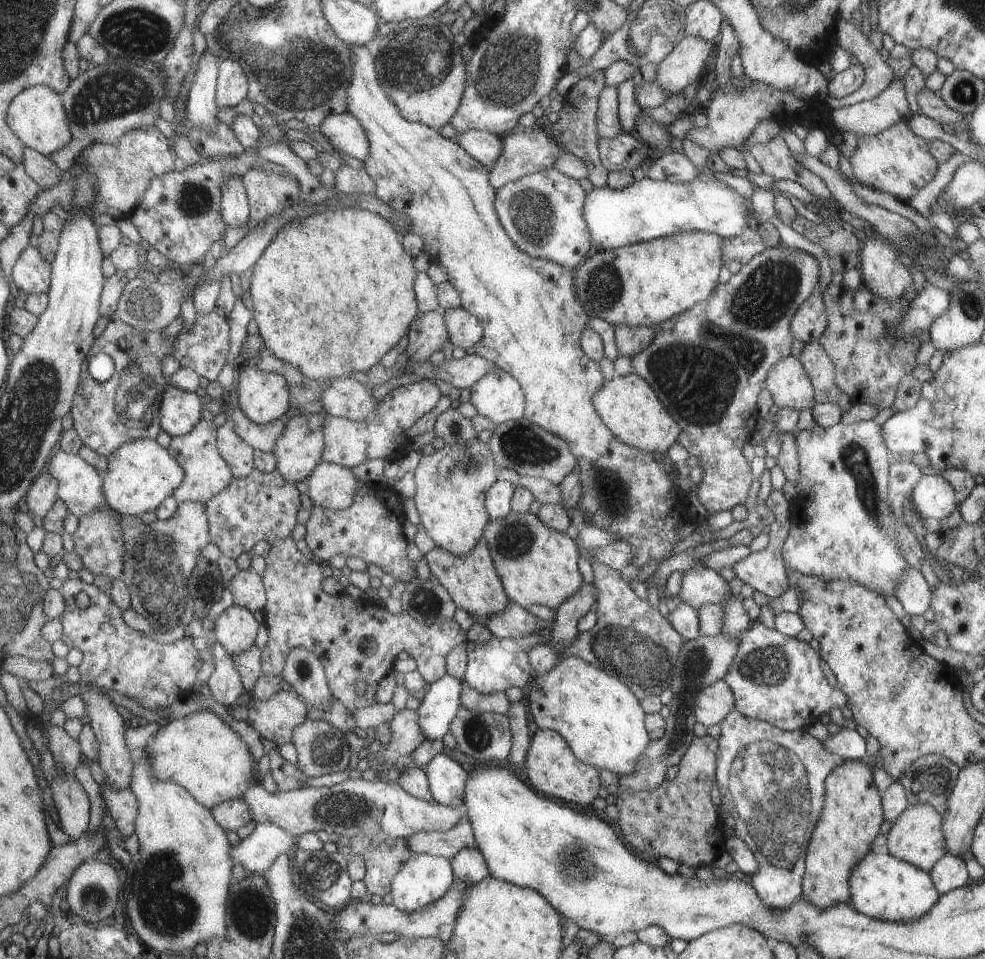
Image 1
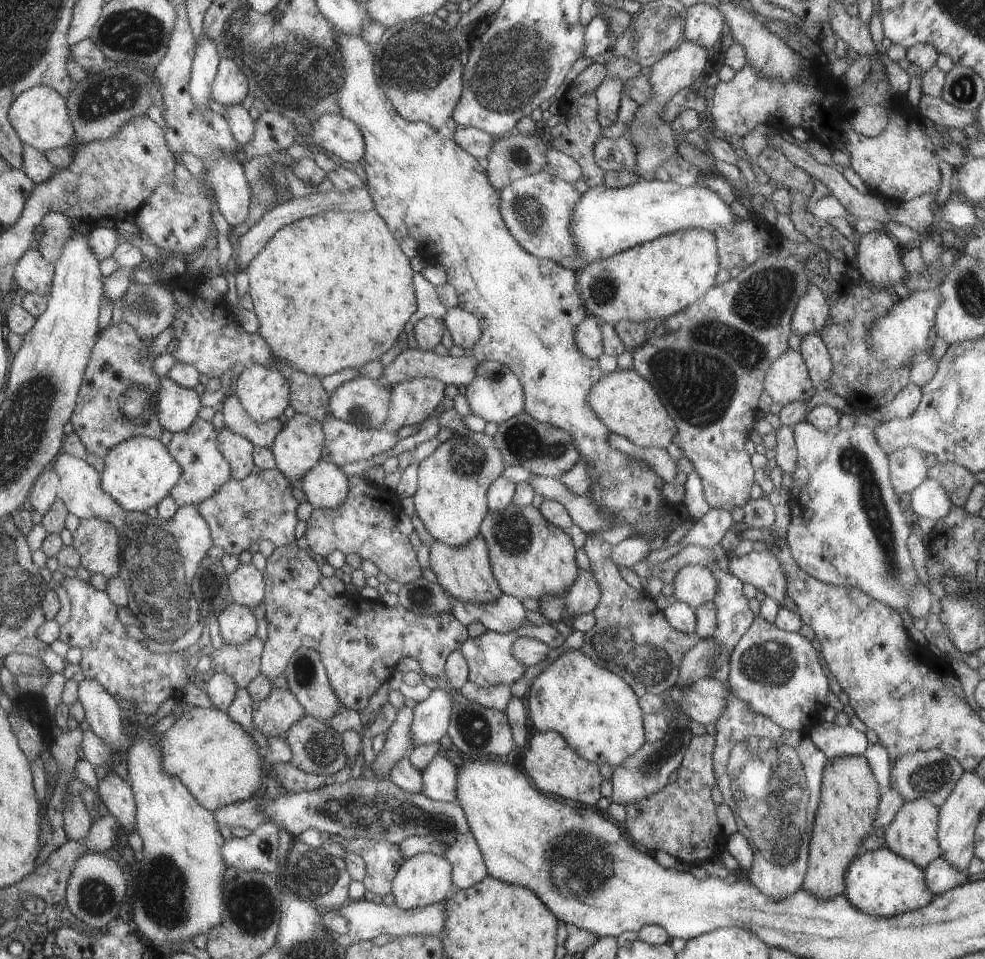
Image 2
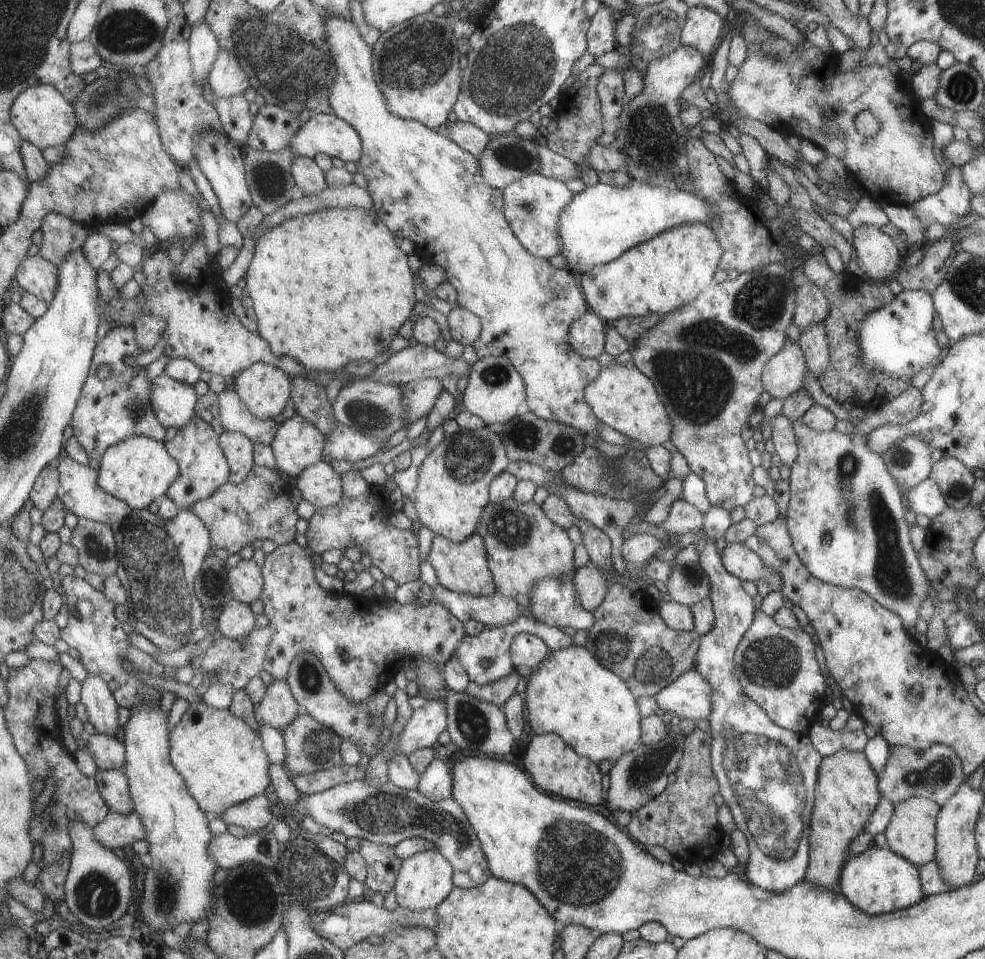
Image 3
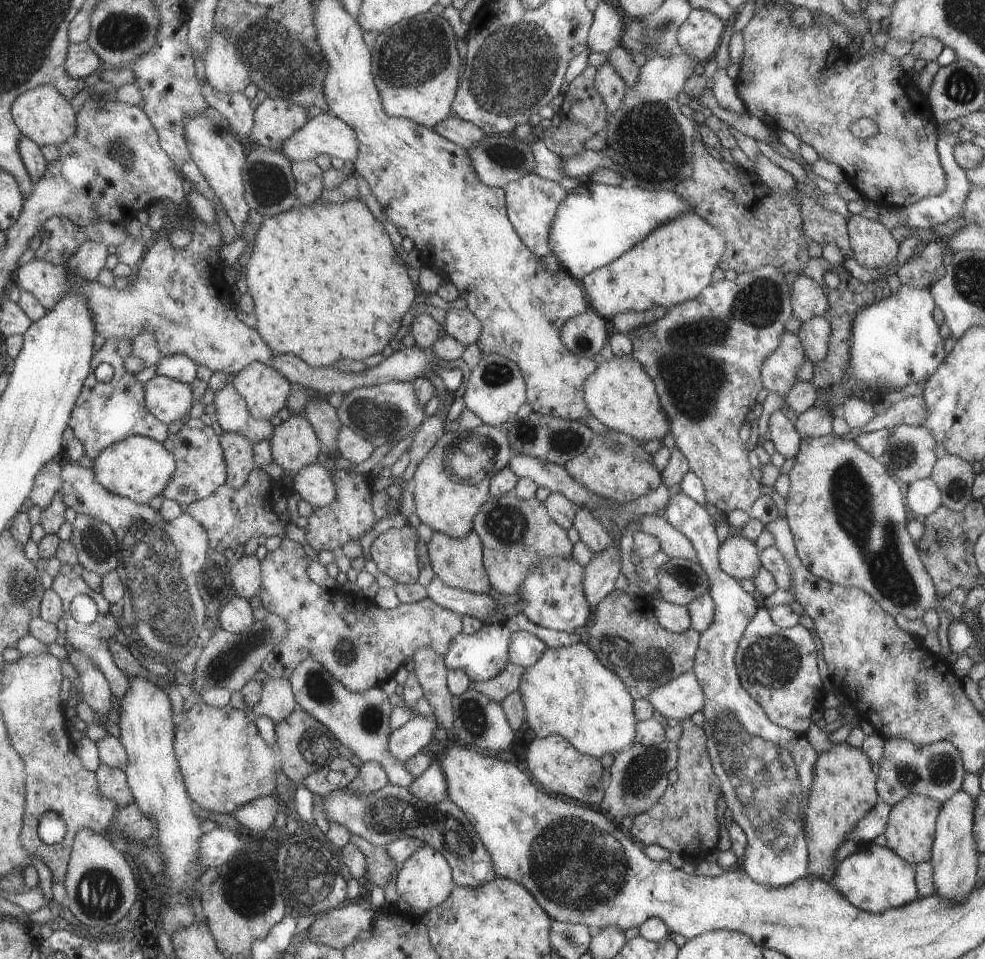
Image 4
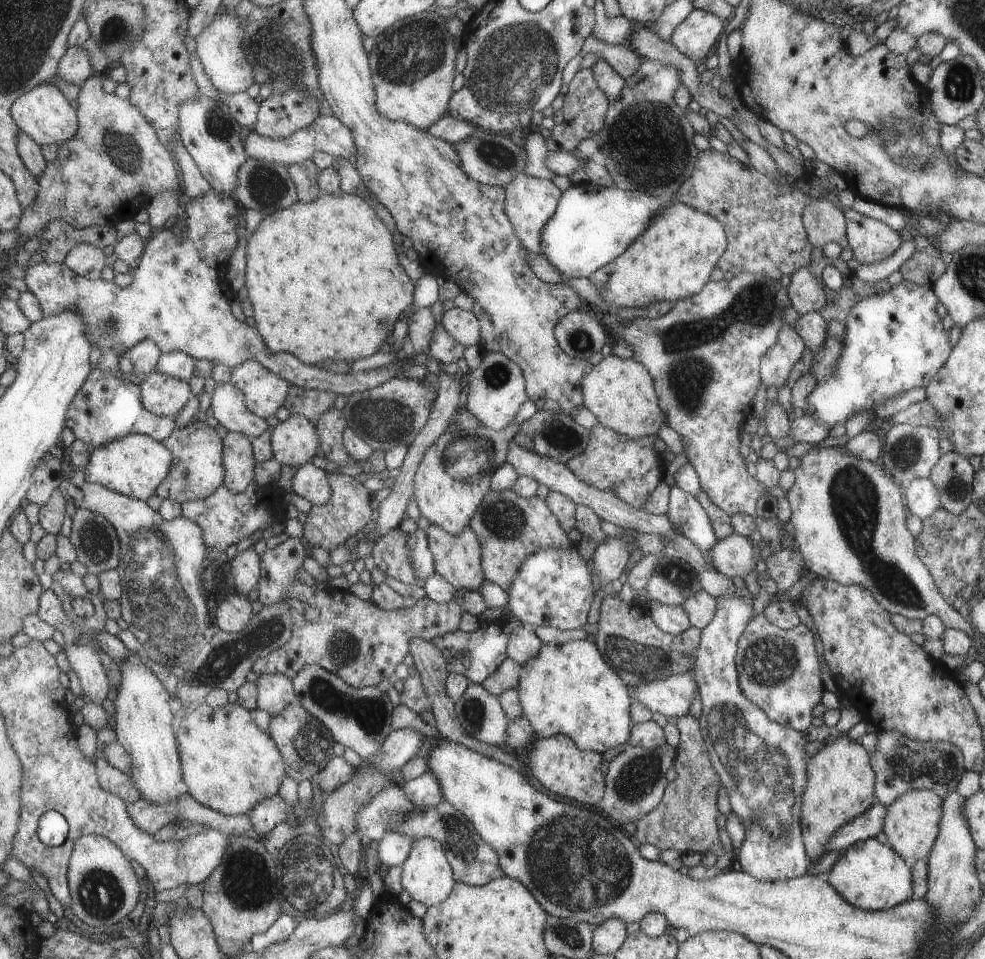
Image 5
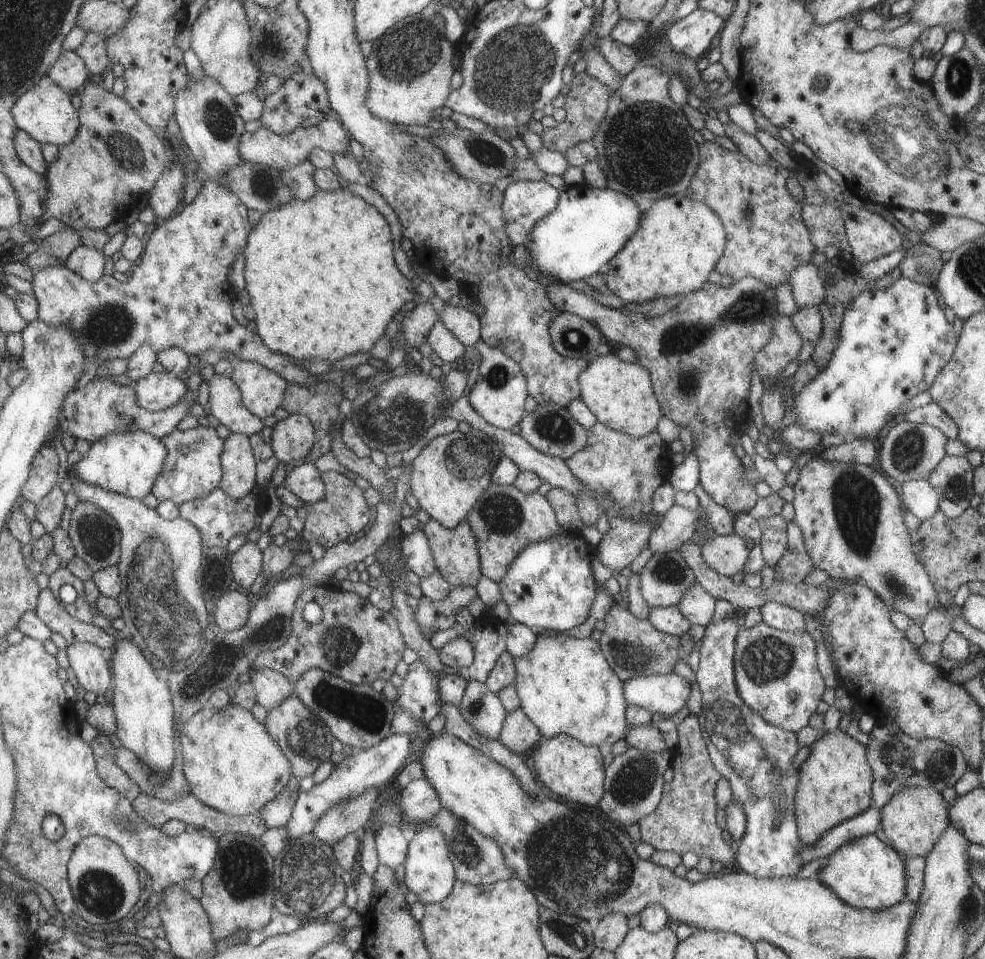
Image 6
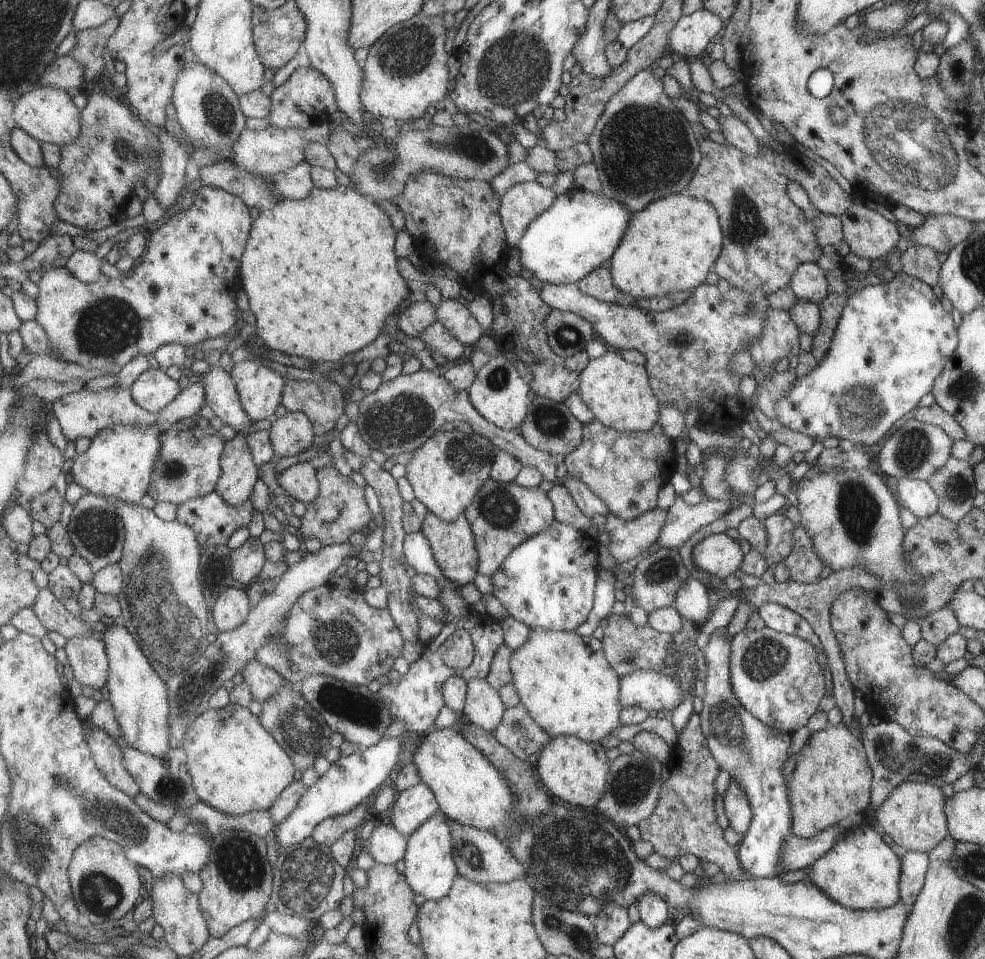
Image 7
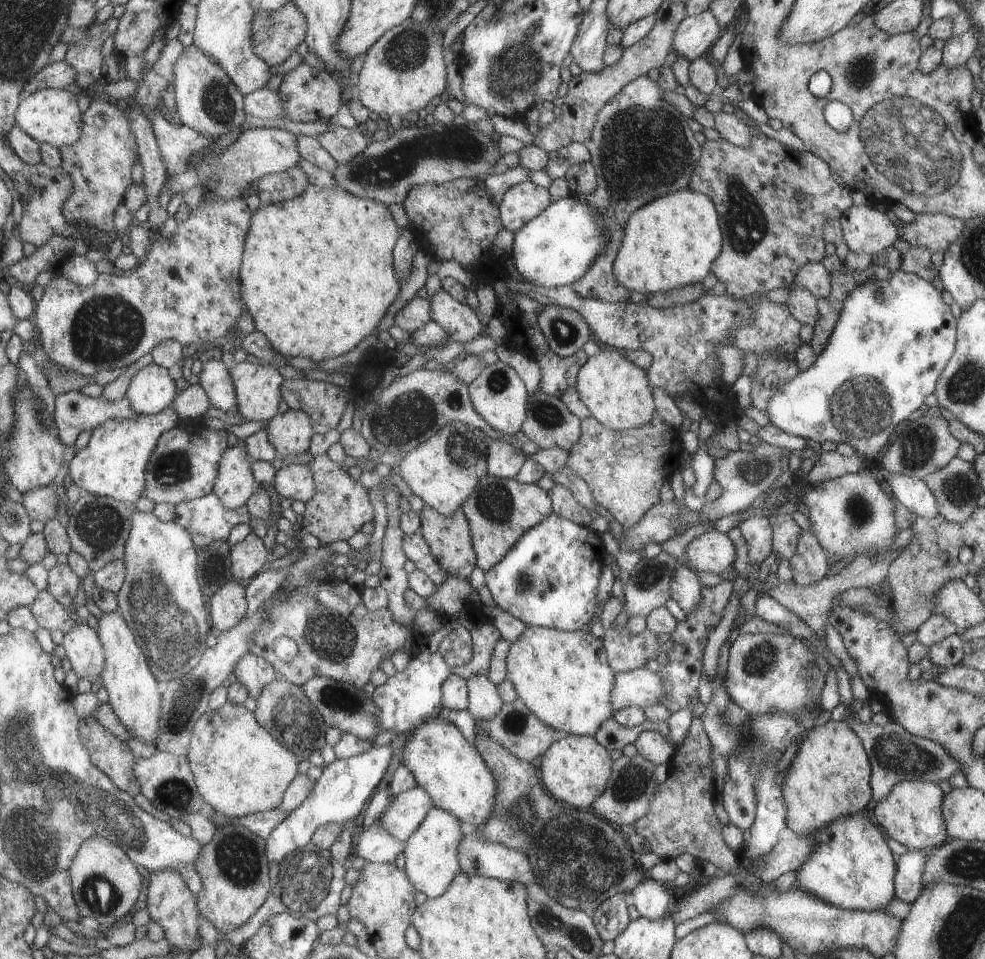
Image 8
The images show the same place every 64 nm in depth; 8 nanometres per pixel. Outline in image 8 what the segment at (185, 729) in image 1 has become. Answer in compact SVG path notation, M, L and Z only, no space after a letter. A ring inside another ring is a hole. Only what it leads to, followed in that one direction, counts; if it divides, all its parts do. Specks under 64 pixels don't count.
M224 703L217 709L205 710L189 736L185 758L196 790L205 806L225 819L237 819L252 813L275 809L297 772L296 757L257 722L253 713L246 710L243 705L230 703Z

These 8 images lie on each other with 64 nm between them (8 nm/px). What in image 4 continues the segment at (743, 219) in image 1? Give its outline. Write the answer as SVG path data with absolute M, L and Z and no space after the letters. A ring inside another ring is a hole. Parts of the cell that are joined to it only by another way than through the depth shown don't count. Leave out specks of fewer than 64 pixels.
M591 181L579 183L556 212L550 230L551 253L558 260L560 269L581 280L589 272L616 260L664 223L691 212L692 206L673 190L623 189L620 185L601 185Z

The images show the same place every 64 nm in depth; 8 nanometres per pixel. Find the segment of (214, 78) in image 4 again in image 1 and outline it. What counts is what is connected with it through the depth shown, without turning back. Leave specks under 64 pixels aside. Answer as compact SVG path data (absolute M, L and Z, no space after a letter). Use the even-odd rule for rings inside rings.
M231 59L218 61L218 75L215 84L217 108L229 108L246 98L248 82L241 66Z

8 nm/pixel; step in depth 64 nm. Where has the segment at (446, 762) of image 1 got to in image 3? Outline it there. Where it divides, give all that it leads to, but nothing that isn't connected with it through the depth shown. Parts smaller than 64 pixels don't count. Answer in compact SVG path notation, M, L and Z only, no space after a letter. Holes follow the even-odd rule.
M434 758L420 774L419 782L415 790L423 798L430 801L440 801L452 798L451 796L451 768L443 760Z

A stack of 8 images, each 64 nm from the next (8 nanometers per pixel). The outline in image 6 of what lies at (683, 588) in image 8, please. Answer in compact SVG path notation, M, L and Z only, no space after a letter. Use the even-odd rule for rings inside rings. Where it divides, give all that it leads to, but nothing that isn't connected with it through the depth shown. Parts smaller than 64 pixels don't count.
M695 582L694 586L684 593L676 606L690 625L698 625L704 628L713 617L715 601Z

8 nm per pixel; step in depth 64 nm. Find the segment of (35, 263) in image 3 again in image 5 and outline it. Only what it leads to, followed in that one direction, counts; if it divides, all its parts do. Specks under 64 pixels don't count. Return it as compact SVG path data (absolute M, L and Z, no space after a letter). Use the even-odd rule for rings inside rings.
M211 188L205 195L192 198L185 204L185 236L175 238L170 231L172 221L157 230L144 246L139 265L131 274L133 281L126 288L119 288L113 281L91 281L76 274L66 263L31 264L25 270L24 282L28 291L39 298L46 317L70 307L80 311L88 322L92 344L97 344L101 352L114 347L126 354L137 342L149 338L162 354L180 351L193 360L206 360L211 366L221 364L231 370L256 361L289 385L344 397L399 376L401 364L412 365L414 356L407 348L385 366L351 374L331 373L315 365L302 364L291 354L268 351L258 330L235 320L229 310L229 302L223 302L227 295L234 294L225 277L225 266L237 242L233 228L240 211L236 206L234 198Z

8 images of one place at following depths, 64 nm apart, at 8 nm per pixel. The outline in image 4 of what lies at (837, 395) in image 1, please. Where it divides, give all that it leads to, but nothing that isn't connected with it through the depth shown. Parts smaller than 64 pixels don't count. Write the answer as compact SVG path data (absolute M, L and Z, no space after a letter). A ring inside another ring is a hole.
M825 316L814 317L799 326L796 336L805 350L805 359L812 365L821 363L827 357L830 327Z

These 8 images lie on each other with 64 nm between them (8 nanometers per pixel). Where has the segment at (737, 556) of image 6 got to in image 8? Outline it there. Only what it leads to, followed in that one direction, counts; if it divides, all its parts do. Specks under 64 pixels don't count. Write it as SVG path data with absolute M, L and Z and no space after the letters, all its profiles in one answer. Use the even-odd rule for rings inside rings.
M712 529L691 540L682 559L693 571L713 573L721 577L721 574L726 574L733 568L735 548L726 534Z

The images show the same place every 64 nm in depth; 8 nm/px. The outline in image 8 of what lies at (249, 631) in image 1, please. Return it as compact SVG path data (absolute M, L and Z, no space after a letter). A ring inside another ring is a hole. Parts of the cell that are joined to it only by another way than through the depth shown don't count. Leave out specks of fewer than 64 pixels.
M236 581L226 582L211 598L209 616L212 617L216 633L235 627L244 618L247 600L243 586Z

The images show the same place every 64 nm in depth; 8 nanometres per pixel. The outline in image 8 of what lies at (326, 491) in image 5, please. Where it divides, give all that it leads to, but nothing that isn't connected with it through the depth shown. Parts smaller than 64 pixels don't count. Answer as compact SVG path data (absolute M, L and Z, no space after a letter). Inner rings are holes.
M283 465L275 472L272 486L280 498L307 503L315 494L312 470L307 465Z

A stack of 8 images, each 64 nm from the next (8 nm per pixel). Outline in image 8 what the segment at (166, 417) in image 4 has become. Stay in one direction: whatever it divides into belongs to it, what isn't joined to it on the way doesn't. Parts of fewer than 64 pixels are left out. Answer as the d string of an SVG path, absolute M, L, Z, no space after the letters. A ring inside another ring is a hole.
M154 363L147 364L133 376L125 397L137 413L153 415L171 405L175 399L175 384L167 370Z

